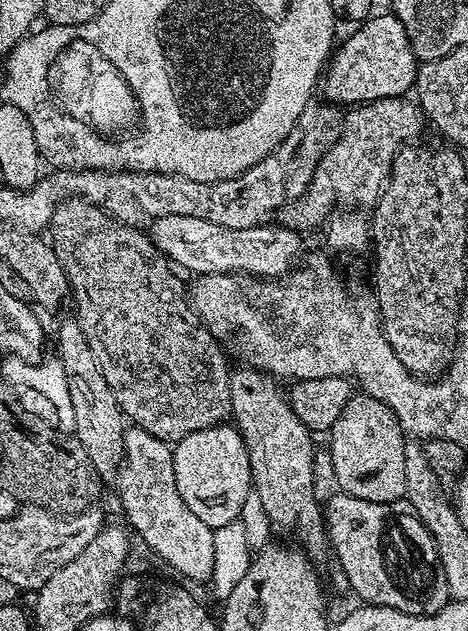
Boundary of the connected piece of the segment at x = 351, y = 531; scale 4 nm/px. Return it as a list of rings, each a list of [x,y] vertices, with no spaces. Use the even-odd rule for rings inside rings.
[[[337,493],[324,508],[323,520],[331,555],[337,558],[339,571],[346,575],[348,590],[353,590],[362,604],[390,607],[412,615],[430,615],[439,613],[443,605],[451,602],[447,577],[443,577],[443,565],[437,556],[435,541],[404,498],[393,503],[380,503]]]

